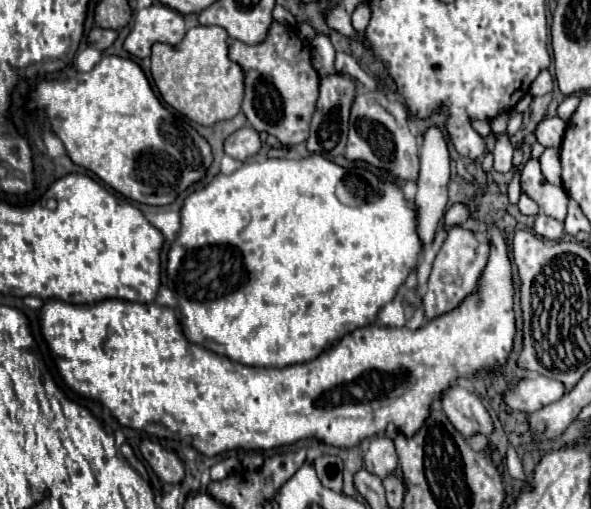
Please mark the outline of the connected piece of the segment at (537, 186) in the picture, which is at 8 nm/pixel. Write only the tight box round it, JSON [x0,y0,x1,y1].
[520,158,568,222]

